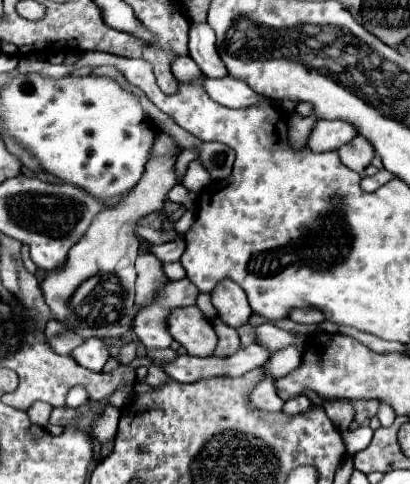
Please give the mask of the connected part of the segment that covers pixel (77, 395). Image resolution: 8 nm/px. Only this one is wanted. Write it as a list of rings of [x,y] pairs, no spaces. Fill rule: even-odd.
[[[73,387],[67,393],[67,407],[81,407],[87,399],[89,399],[89,395],[87,395],[87,391],[83,387]]]

